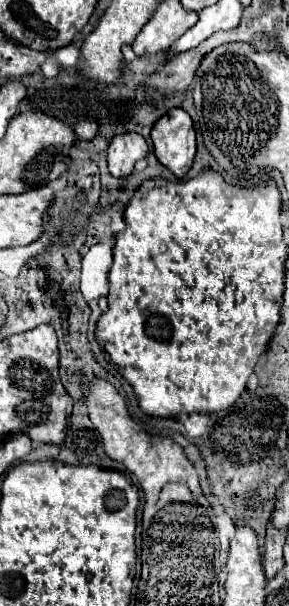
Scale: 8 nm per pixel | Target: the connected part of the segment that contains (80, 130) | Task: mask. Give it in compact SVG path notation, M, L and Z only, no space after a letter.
M87 118L83 122L81 120L73 122L73 130L79 140L93 140L99 134L99 126L101 126L101 122L95 122L91 118Z

